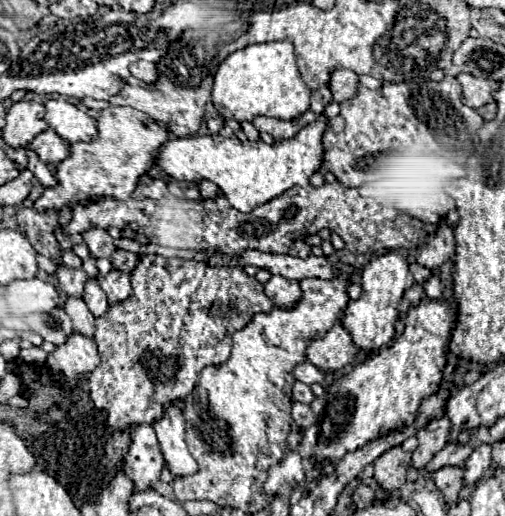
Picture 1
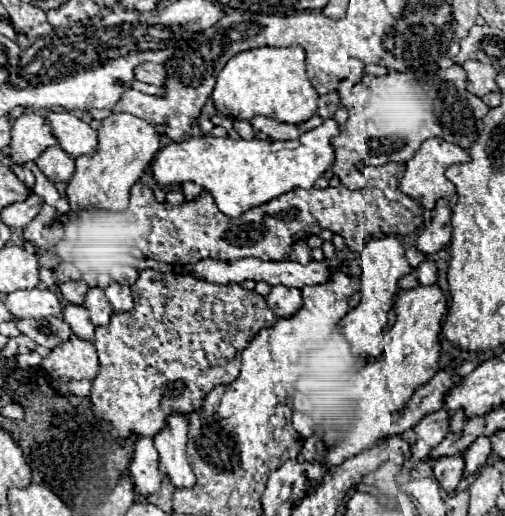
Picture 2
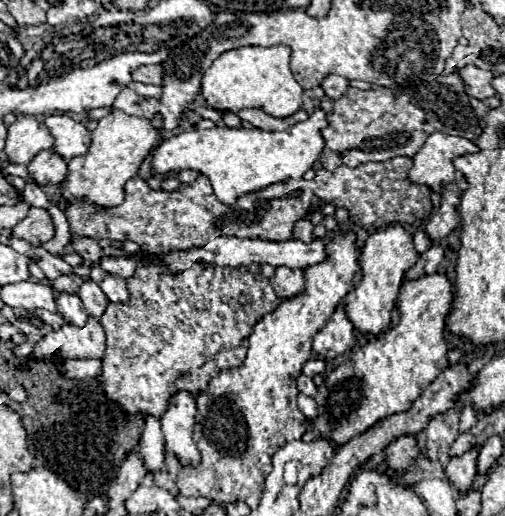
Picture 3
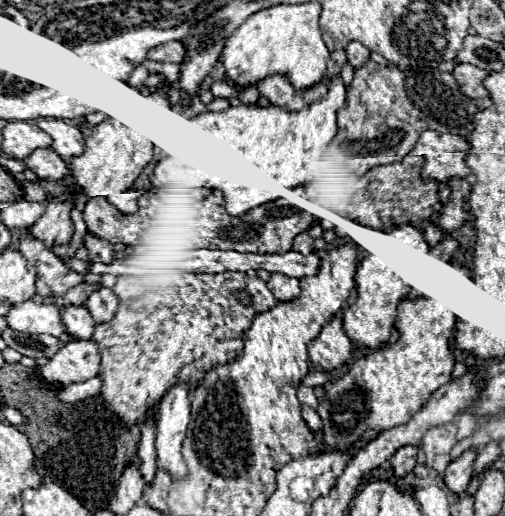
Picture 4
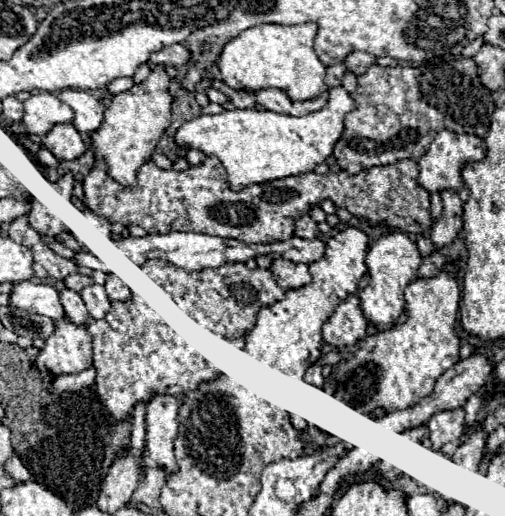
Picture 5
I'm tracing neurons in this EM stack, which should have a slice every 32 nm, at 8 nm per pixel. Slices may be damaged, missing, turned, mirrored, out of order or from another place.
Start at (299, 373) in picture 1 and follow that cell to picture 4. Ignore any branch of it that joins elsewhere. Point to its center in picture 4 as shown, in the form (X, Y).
(316, 379)

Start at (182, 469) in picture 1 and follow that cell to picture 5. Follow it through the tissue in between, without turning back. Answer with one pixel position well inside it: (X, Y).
(163, 413)

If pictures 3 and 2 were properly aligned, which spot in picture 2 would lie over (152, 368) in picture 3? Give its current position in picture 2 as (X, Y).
(144, 383)

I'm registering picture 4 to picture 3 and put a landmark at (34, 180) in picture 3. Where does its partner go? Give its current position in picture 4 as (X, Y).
(34, 175)

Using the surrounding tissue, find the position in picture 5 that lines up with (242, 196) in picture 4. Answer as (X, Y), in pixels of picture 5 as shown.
(239, 171)

